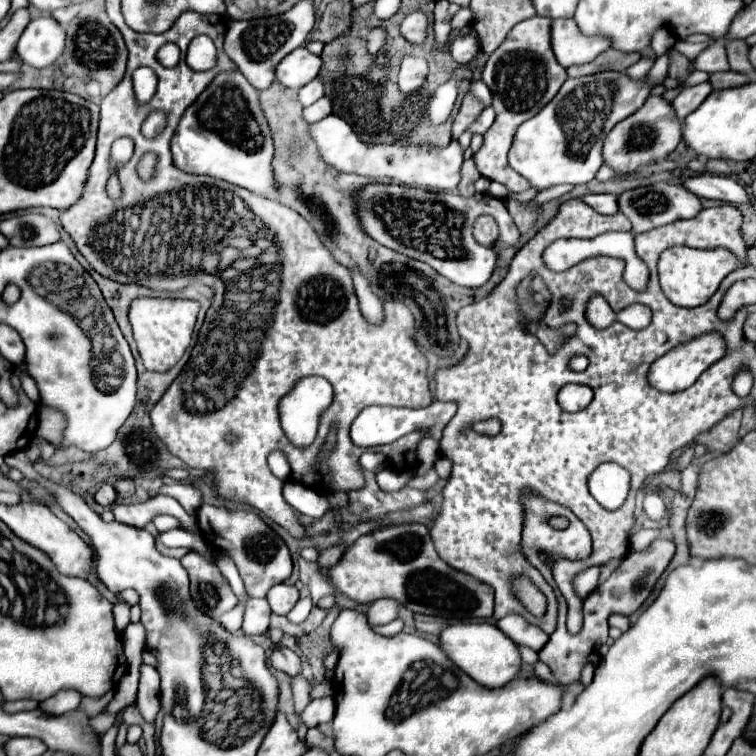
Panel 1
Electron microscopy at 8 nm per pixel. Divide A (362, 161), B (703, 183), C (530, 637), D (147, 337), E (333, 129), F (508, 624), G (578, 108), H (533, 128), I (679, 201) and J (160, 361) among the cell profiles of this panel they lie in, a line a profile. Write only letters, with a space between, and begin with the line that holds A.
A E
B
C F
D J
G H
I

